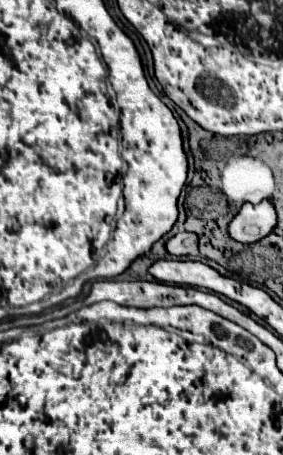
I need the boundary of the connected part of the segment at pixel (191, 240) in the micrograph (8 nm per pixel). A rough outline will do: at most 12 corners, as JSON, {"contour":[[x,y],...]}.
{"contour":[[182,231],[166,241],[174,257],[198,257],[198,237]]}

